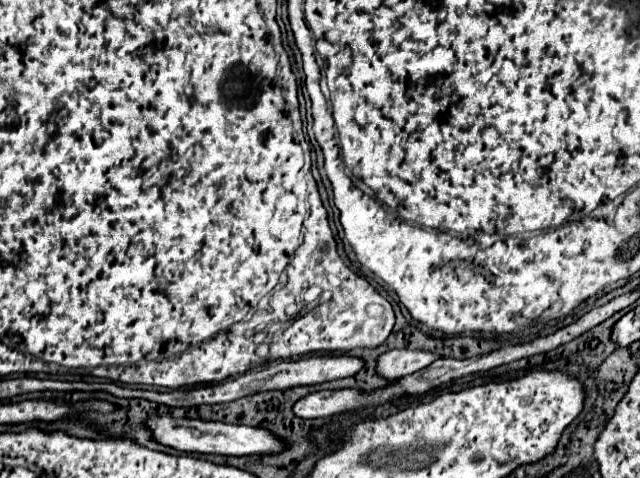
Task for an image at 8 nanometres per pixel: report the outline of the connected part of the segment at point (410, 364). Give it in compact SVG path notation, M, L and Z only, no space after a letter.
M390 350L378 356L376 374L386 380L398 380L426 368L434 358L438 358L438 354L424 350Z

